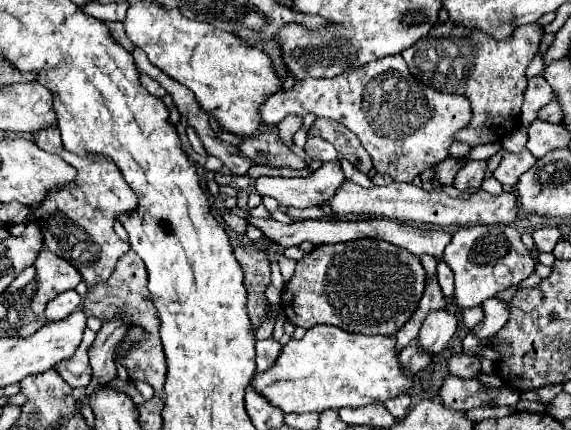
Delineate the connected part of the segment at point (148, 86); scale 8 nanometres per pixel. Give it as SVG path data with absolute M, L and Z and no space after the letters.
M140 73L140 83L142 83L142 87L144 87L150 95L154 95L154 97L162 97L162 95L166 93L152 77L148 77L148 75L144 75L144 73Z

